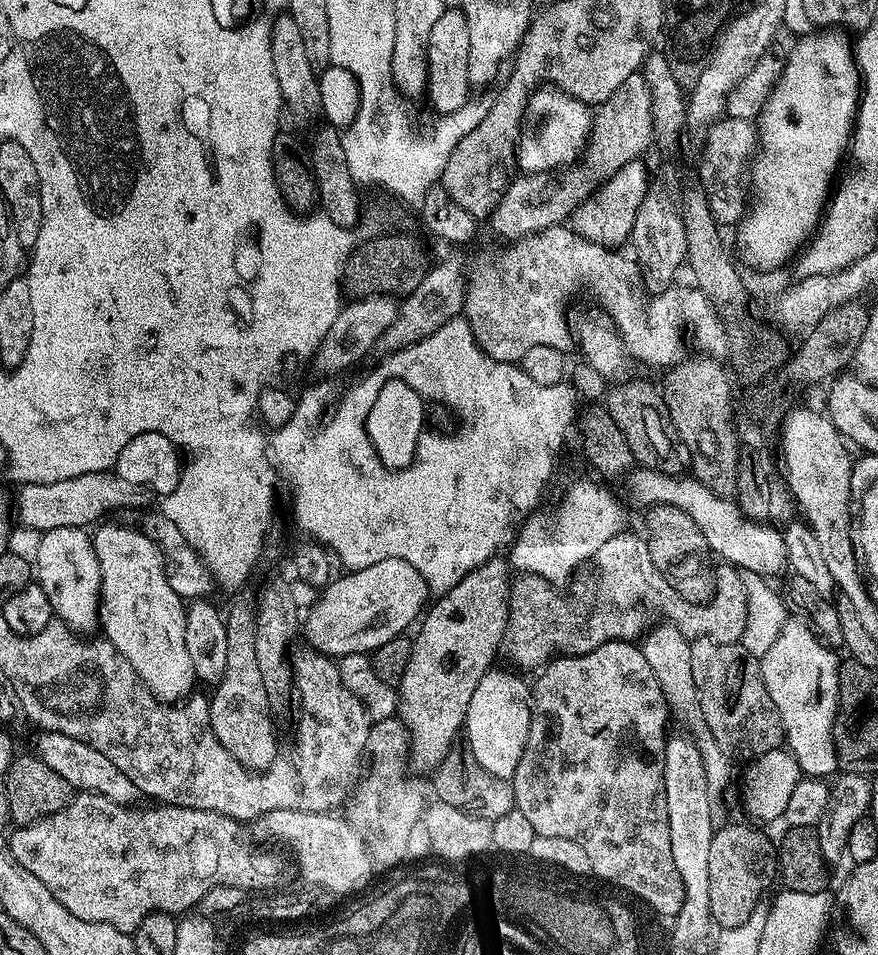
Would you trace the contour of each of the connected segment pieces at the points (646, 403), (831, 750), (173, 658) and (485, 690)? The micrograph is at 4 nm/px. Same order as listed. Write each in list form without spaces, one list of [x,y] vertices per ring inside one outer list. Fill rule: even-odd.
[[[636,380],[633,384],[616,382],[611,385],[608,392],[606,407],[610,418],[614,418],[618,430],[626,434],[626,442],[630,442],[632,459],[637,465],[657,470],[667,469],[672,460],[672,440],[674,444],[674,432],[662,411],[662,396],[650,385],[642,380]]]
[[[789,618],[784,621],[778,638],[774,638],[774,646],[770,646],[770,650],[766,650],[762,657],[764,685],[780,712],[787,751],[791,752],[801,773],[808,778],[828,778],[838,768],[832,727],[836,721],[836,703],[840,700],[840,664],[832,652],[835,651],[821,642],[810,626]]]
[[[104,524],[91,533],[90,539],[92,549],[98,558],[98,566],[100,567],[100,610],[98,613],[98,624],[104,632],[103,639],[108,640],[114,645],[117,652],[122,654],[122,658],[126,658],[130,662],[132,669],[138,674],[138,678],[144,685],[152,691],[152,695],[161,702],[180,702],[185,698],[193,695],[194,686],[197,687],[198,681],[194,674],[194,666],[190,666],[190,650],[186,650],[186,604],[185,601],[178,595],[174,594],[174,590],[170,590],[170,582],[166,582],[166,574],[164,573],[164,558],[160,555],[158,546],[147,534],[139,527],[127,528],[124,524]]]
[[[496,666],[484,675],[470,698],[463,727],[466,736],[468,732],[466,747],[474,754],[478,766],[507,781],[511,781],[528,744],[532,717],[529,681],[527,684],[522,677],[515,676],[520,674],[512,672],[503,672],[500,666]]]

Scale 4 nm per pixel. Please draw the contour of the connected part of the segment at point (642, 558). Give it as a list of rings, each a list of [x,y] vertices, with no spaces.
[[[621,530],[598,546],[589,572],[571,581],[568,596],[559,596],[559,591],[541,576],[520,574],[511,581],[502,652],[517,664],[517,669],[539,669],[557,654],[581,656],[607,640],[639,641],[650,628],[648,619],[655,608],[665,612],[664,616],[688,638],[708,636],[721,644],[743,641],[748,613],[746,590],[741,573],[733,565],[724,562],[715,569],[716,591],[707,604],[691,604],[681,600],[656,572],[647,543],[628,531]]]

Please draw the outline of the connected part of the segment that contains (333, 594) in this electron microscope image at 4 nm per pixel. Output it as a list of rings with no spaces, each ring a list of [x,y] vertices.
[[[382,558],[382,562],[374,562],[374,566],[343,574],[345,576],[329,579],[324,584],[315,604],[307,609],[302,620],[307,643],[333,658],[363,652],[371,654],[378,646],[390,642],[390,638],[405,635],[409,631],[407,628],[421,619],[430,600],[422,574],[418,574],[410,562],[402,562],[402,558]]]

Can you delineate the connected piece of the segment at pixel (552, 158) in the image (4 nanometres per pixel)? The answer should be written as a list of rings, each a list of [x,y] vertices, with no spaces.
[[[555,86],[537,87],[528,97],[526,123],[516,141],[516,168],[524,174],[552,174],[565,166],[575,165],[592,135],[593,115],[593,109],[583,100]]]

